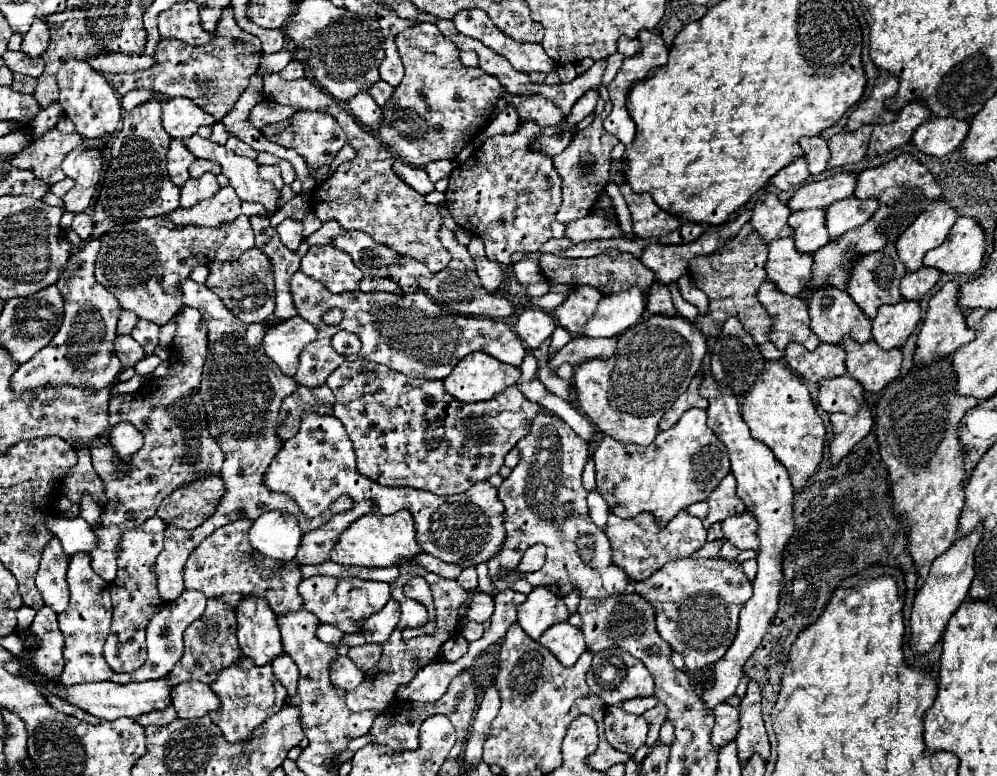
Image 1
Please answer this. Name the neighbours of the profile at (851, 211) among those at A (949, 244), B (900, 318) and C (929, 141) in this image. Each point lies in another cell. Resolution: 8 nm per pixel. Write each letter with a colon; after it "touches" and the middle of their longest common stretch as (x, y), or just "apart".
A: apart
B: apart
C: apart

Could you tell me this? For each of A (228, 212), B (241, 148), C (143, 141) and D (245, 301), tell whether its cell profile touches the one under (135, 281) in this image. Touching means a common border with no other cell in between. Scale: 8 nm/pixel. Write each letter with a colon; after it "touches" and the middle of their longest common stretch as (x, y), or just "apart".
A: touches (204, 226)
B: apart
C: touches (130, 221)
D: touches (231, 260)

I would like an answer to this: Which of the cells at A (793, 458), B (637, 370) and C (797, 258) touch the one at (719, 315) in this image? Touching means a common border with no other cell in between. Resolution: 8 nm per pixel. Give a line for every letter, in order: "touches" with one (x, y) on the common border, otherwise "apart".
A: touches (774, 359)
B: touches (700, 331)
C: touches (765, 262)

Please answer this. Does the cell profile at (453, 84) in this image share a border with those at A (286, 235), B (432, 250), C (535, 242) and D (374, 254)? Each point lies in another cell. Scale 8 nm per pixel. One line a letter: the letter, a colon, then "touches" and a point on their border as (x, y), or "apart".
A: apart
B: touches (386, 145)
C: touches (535, 123)
D: apart

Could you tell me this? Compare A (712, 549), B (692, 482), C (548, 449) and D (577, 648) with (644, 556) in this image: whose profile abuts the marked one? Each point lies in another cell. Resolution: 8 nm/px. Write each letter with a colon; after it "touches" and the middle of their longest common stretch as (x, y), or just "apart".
A: touches (699, 548)
B: touches (651, 515)
C: touches (610, 544)
D: apart

